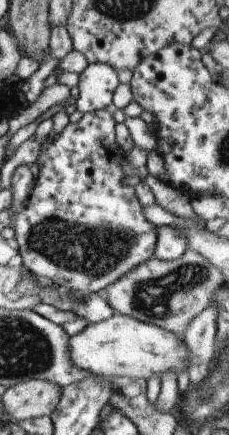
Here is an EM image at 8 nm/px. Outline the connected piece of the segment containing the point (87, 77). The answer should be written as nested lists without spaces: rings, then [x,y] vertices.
[[[91,63],[79,76],[79,95],[75,101],[78,111],[85,114],[109,108],[113,93],[120,85],[117,70],[110,64]]]

